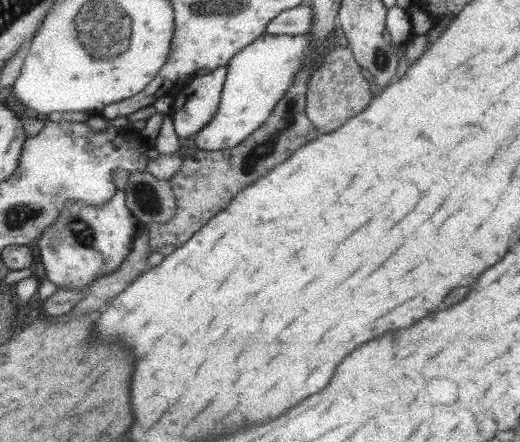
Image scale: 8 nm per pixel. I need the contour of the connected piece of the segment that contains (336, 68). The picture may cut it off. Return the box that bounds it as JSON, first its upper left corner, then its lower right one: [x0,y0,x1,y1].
[305,46,372,134]

